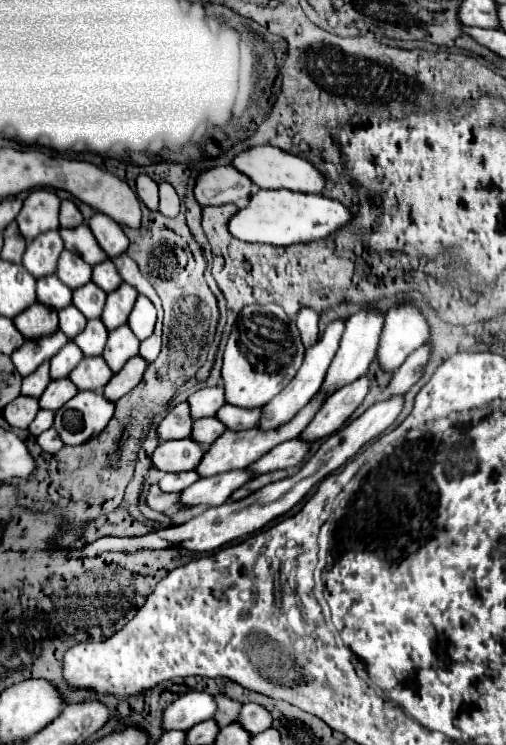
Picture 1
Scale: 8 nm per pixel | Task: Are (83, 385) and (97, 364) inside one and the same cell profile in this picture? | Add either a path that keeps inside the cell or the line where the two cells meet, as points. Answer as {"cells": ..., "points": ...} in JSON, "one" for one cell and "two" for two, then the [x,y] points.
{"cells":"one","points":[[95,380]]}

